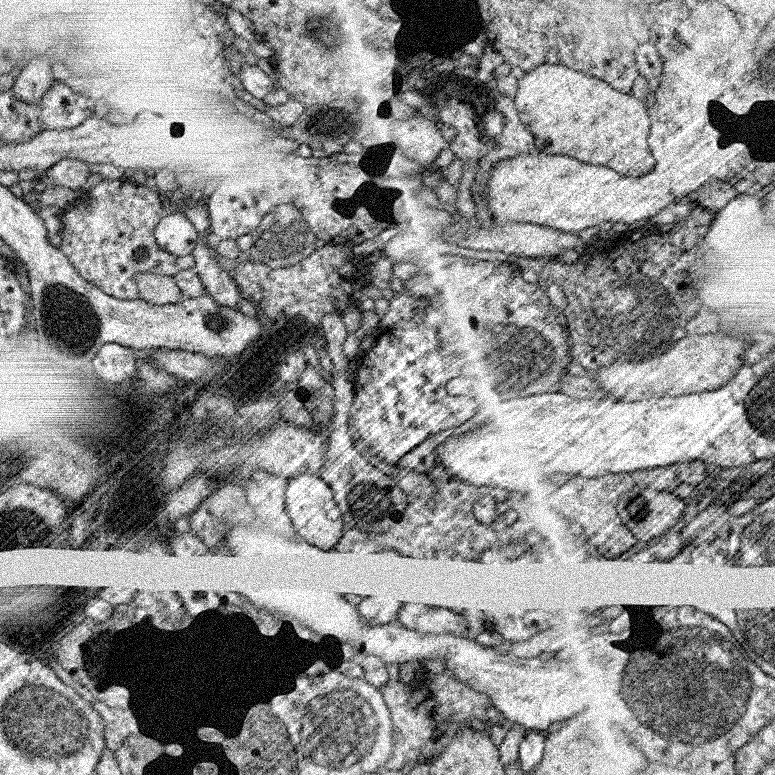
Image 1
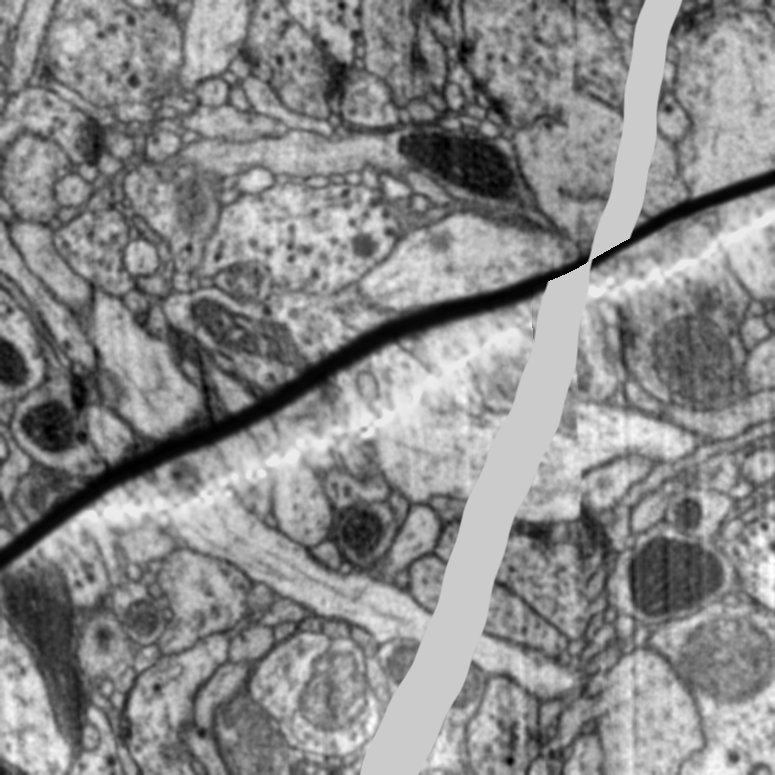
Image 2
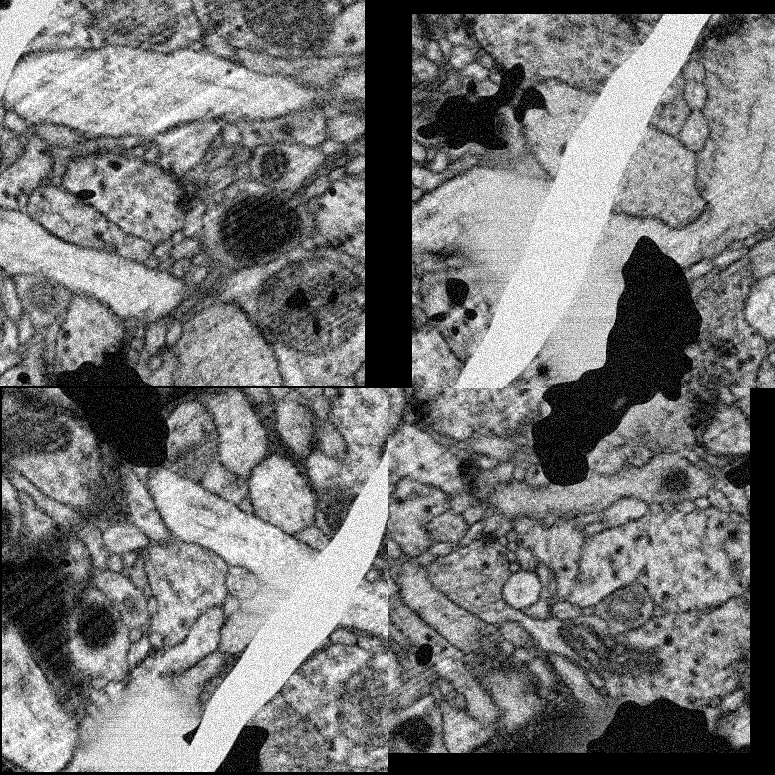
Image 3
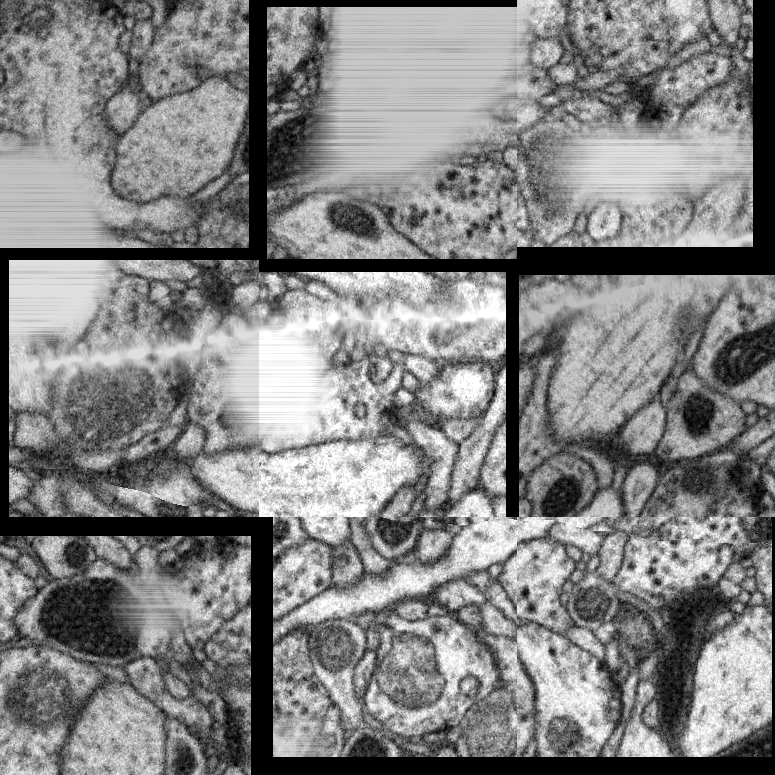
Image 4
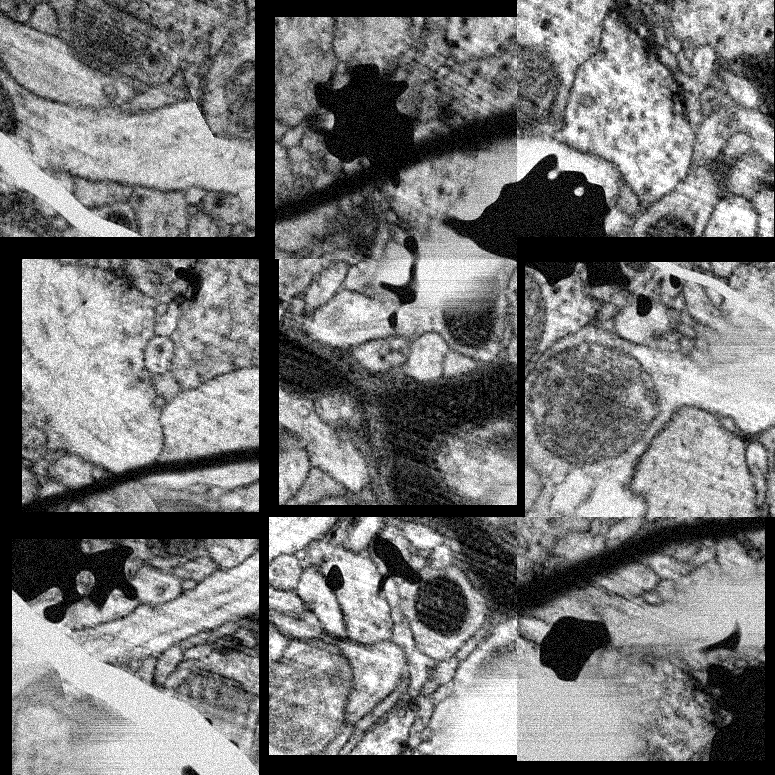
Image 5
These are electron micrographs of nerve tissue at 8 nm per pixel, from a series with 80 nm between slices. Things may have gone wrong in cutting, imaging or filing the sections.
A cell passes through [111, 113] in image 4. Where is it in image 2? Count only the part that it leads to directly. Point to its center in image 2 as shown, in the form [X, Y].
[672, 121]

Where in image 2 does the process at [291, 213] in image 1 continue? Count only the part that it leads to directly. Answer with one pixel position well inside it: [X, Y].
[248, 283]

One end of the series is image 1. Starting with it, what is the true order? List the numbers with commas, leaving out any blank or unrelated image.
1, 5, 3, 2, 4

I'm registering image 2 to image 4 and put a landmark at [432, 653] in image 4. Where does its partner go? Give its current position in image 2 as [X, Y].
[315, 670]

